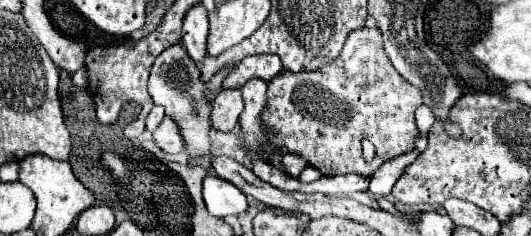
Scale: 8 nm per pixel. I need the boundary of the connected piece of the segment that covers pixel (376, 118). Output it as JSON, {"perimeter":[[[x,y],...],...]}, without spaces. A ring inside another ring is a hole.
{"perimeter":[[[359,28],[347,36],[339,60],[327,64],[319,72],[281,72],[277,74],[267,88],[267,106],[263,110],[263,120],[273,128],[273,140],[279,148],[289,154],[303,156],[313,168],[323,176],[337,174],[361,174],[371,176],[383,162],[413,150],[413,142],[419,134],[415,126],[415,110],[423,104],[419,88],[409,84],[389,62],[381,32],[377,28]],[[367,138],[375,146],[375,158],[365,162],[361,156],[361,140]]]}

